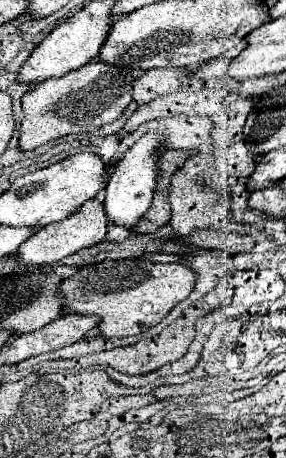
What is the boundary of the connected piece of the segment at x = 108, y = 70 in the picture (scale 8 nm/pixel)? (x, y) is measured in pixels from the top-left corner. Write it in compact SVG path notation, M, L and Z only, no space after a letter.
M89 62L61 78L49 78L33 86L21 98L23 120L19 128L19 150L35 150L67 134L95 132L117 120L131 102L131 82L133 76L129 70L119 70L103 62Z

